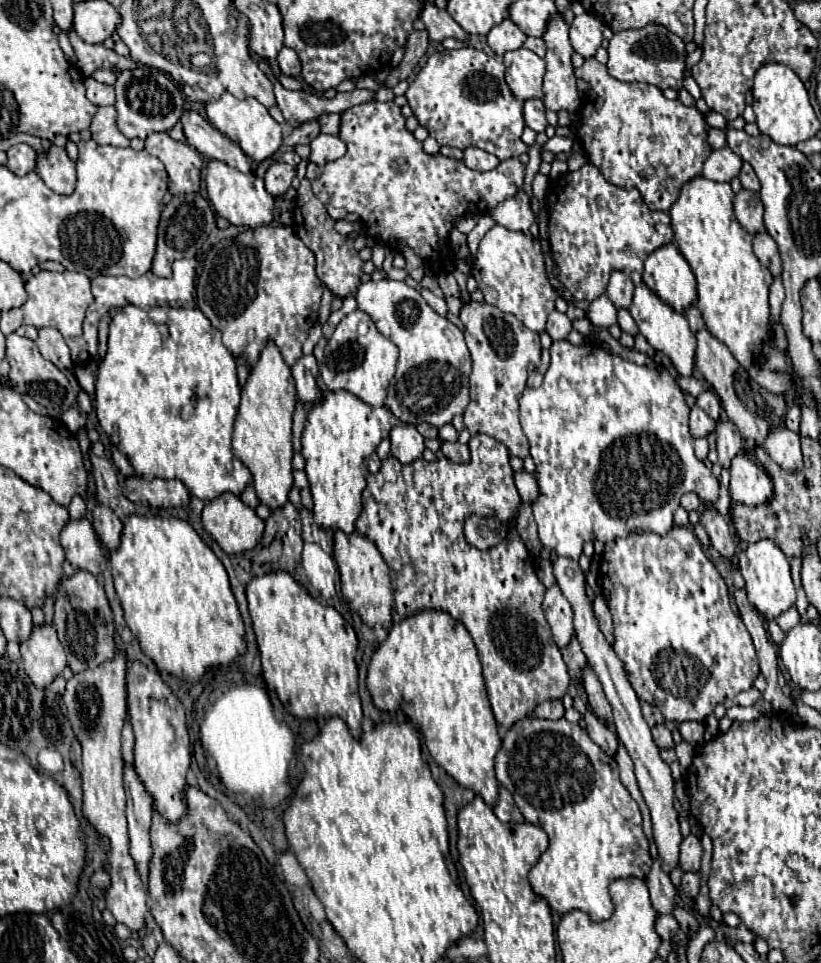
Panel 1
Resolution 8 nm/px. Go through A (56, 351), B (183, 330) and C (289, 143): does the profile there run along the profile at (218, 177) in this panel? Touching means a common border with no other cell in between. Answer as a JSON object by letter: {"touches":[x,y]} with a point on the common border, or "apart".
{"A":"apart","B":"apart","C":"apart"}

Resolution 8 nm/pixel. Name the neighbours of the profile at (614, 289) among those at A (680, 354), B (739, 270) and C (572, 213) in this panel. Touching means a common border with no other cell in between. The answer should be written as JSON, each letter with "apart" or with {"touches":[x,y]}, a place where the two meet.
{"A":{"touches":[632,297]},"B":"apart","C":{"touches":[623,272]}}

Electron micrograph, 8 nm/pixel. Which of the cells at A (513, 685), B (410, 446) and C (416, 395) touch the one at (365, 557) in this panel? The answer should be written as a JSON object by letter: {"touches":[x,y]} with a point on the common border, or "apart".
{"A":{"touches":[383,560]},"B":"apart","C":"apart"}

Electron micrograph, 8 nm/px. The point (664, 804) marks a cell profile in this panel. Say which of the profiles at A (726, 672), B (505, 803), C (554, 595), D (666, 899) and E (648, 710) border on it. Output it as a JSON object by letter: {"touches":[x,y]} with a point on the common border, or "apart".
{"A":{"touches":[624,671]},"B":"apart","C":{"touches":[570,605]},"D":{"touches":[662,864]},"E":{"touches":[643,715]}}

